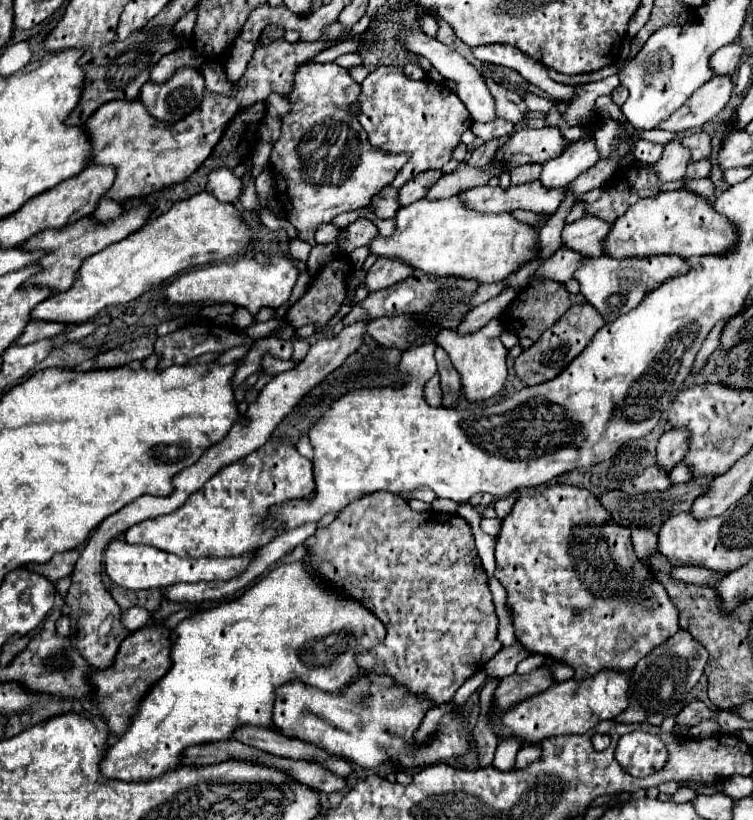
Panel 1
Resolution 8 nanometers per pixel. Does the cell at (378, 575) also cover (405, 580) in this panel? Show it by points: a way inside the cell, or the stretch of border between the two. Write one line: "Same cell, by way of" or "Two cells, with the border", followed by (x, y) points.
Same cell, by way of (394, 575)

